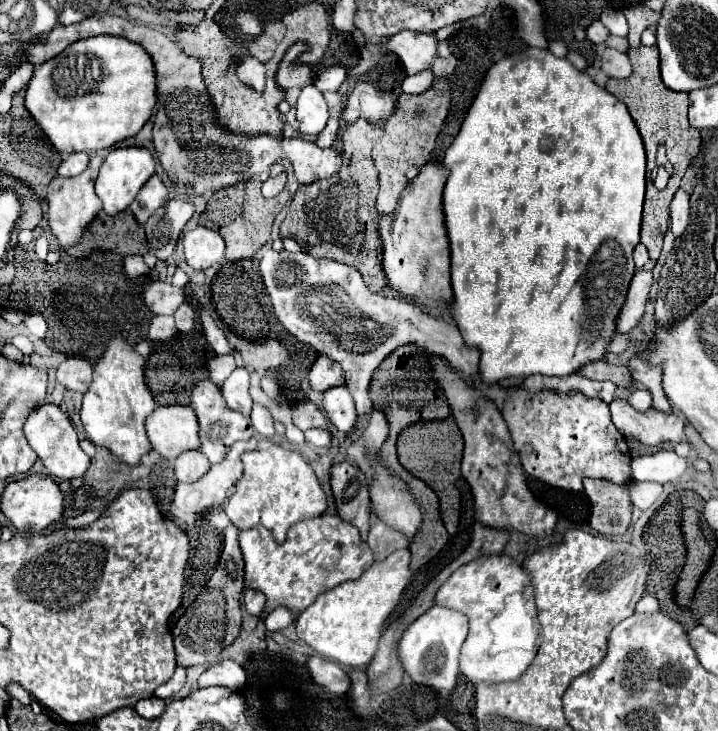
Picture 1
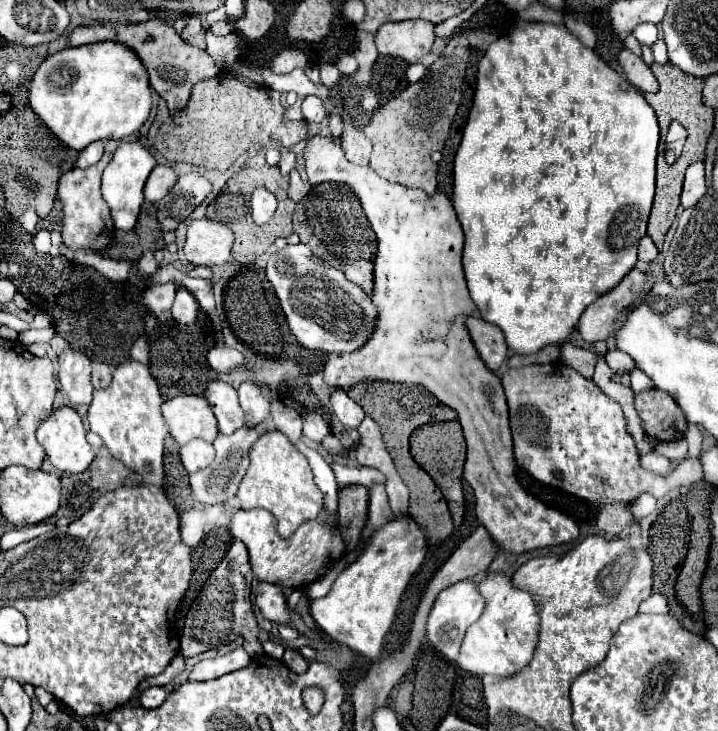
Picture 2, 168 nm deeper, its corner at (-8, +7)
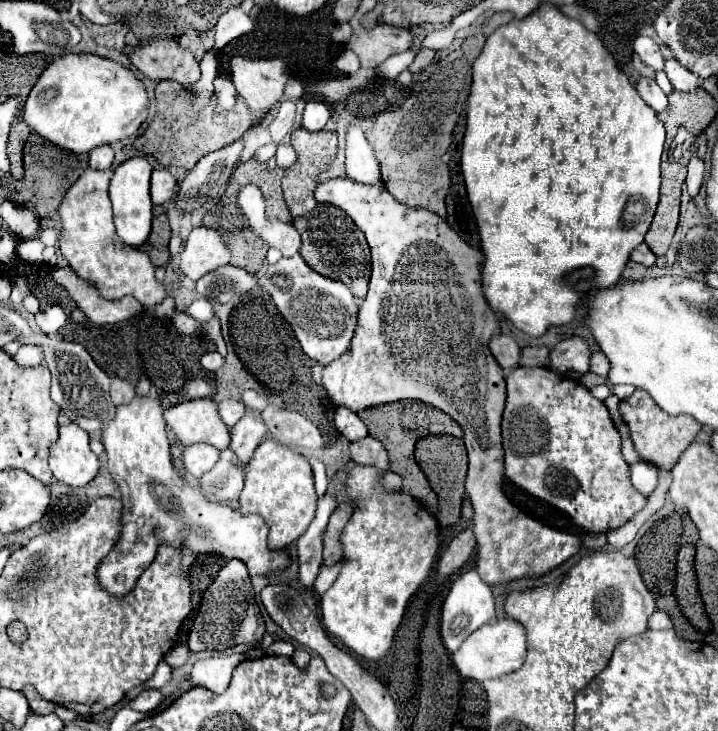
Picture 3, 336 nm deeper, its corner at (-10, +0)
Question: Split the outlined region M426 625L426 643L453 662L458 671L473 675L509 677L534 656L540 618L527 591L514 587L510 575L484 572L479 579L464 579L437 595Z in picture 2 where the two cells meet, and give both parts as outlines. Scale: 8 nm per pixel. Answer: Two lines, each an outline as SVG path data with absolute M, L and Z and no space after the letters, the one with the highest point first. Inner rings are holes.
M484 572L477 582L486 607L482 616L466 631L454 664L458 671L480 678L483 675L509 677L523 669L534 656L540 627L537 605L527 591L514 587L510 575Z
M464 579L458 581L455 584L449 585L446 589L440 591L440 595L437 595L436 603L430 610L428 616L428 622L426 625L426 643L428 647L437 650L450 660L450 662L456 662L462 640L465 637L466 631L470 625L482 616L482 613L486 607L486 600L482 594L479 593L479 587L477 579Z

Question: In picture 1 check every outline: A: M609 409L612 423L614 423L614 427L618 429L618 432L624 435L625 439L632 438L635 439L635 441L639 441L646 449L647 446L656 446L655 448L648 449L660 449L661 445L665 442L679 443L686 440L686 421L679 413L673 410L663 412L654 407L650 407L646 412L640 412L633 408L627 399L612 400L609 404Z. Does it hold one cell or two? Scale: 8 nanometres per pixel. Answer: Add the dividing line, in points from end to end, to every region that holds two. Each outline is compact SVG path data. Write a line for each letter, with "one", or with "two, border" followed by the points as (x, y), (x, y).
A: one

